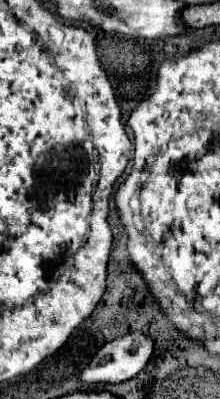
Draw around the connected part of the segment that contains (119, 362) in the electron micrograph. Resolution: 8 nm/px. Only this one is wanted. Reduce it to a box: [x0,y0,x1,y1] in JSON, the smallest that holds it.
[79,333,153,383]

